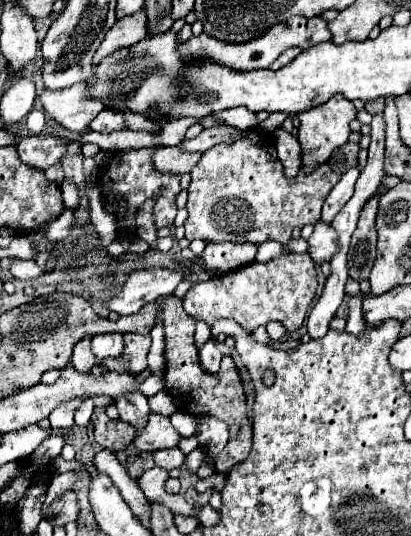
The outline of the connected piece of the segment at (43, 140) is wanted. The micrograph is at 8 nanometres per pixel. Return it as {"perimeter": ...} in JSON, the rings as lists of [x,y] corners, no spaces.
{"perimeter":[[[23,136],[17,144],[21,162],[45,172],[51,166],[61,166],[63,152],[67,150],[67,140],[59,136]]]}

